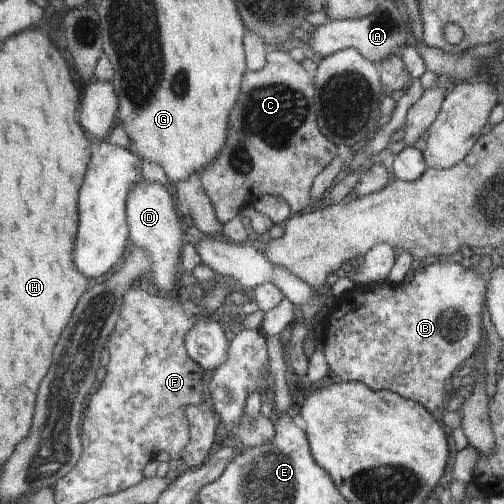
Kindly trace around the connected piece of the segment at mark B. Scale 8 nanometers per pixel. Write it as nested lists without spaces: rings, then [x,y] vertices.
[[[440,259],[438,263],[428,264],[428,266],[420,268],[420,271],[409,282],[404,281],[402,284],[382,282],[382,284],[372,284],[370,287],[356,286],[352,288],[348,293],[338,297],[337,302],[335,301],[325,313],[326,323],[323,325],[323,346],[328,368],[338,374],[344,382],[362,382],[372,390],[386,389],[404,398],[414,400],[414,402],[424,406],[434,416],[434,420],[441,422],[442,413],[446,410],[449,400],[446,394],[446,392],[449,392],[448,388],[446,388],[448,379],[459,365],[462,366],[464,364],[463,361],[466,358],[470,359],[473,354],[476,354],[478,346],[480,346],[486,335],[484,322],[482,321],[482,310],[484,310],[484,303],[486,302],[487,280],[488,278],[485,279],[476,272],[476,267],[464,268],[461,263],[453,261],[451,263],[451,260]]]

